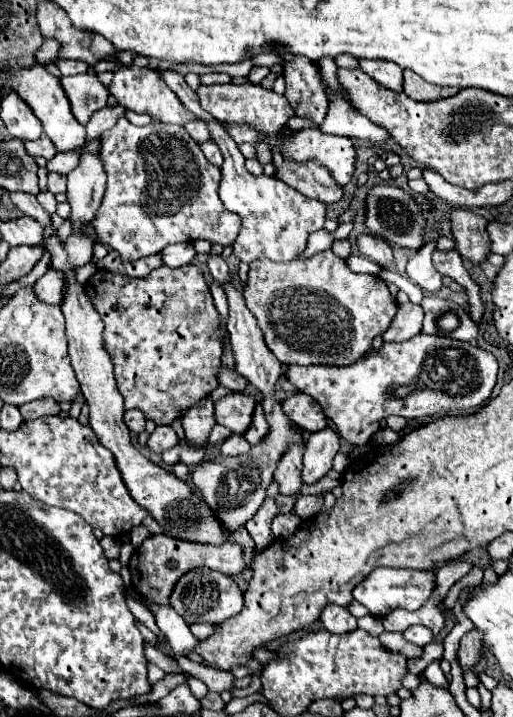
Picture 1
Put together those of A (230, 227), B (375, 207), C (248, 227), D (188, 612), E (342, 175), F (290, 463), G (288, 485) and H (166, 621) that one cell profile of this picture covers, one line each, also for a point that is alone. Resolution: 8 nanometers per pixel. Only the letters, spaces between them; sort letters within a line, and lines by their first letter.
A
B
C
D
E
F G
H

